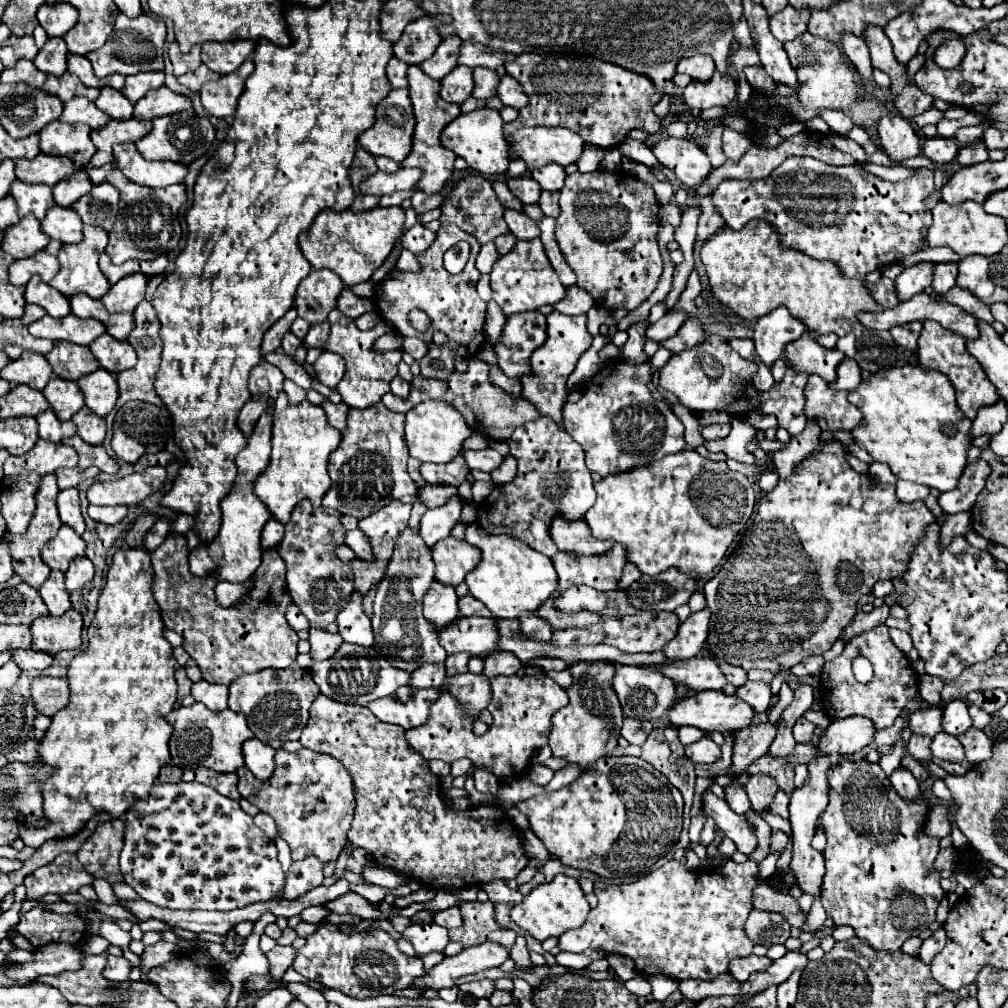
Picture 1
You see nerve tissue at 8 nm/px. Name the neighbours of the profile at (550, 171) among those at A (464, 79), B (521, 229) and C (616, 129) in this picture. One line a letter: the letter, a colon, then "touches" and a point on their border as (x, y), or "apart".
A: apart
B: apart
C: apart

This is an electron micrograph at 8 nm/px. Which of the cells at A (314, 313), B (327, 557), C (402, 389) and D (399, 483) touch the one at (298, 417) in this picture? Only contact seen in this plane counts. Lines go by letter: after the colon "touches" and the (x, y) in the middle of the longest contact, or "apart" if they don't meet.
A: apart
B: touches (300, 502)
C: apart
D: touches (327, 467)

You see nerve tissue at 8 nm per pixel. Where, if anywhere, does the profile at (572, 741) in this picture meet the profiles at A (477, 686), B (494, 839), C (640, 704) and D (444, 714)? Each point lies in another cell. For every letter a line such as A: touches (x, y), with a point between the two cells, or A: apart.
A: apart
B: apart
C: touches (616, 692)
D: touches (554, 712)

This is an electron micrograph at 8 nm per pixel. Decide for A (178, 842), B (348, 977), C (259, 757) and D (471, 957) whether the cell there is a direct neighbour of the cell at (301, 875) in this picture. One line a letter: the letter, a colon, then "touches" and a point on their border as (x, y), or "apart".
A: touches (284, 883)
B: apart
C: apart
D: apart

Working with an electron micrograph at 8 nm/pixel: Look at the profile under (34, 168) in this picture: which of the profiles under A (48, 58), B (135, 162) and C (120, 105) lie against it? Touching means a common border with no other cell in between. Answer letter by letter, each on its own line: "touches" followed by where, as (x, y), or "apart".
A: apart
B: apart
C: apart

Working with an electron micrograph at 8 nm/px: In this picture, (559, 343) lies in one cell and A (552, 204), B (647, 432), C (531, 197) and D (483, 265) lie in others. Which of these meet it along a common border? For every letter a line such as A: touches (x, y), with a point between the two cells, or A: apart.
A: apart
B: touches (561, 414)
C: apart
D: apart

